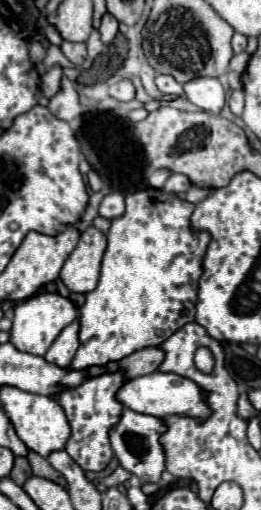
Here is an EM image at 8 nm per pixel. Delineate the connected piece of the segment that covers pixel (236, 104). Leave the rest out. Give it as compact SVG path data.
M234 90L228 104L230 104L230 110L232 110L236 116L240 116L242 110L244 110L244 94L242 94L242 90Z

